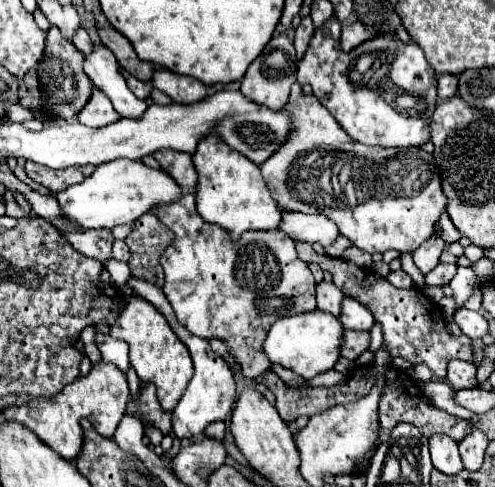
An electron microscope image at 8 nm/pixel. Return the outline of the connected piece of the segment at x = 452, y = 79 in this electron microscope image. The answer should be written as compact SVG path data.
M453 74L439 76L439 102L451 98L457 92L457 84L459 84L459 78Z

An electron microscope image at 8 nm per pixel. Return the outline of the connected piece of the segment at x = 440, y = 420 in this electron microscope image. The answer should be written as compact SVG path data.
M389 364L387 370L385 370L383 396L379 400L379 426L381 426L381 430L379 430L379 440L375 442L375 448L387 440L387 436L391 434L391 428L397 422L411 422L411 424L415 424L421 430L421 434L427 436L427 438L431 438L433 434L441 432L441 434L451 436L455 442L463 440L463 436L471 434L471 430L475 428L469 420L461 420L461 418L451 416L445 410L439 410L437 406L433 406L433 402L423 394L421 386L413 378L409 378L409 374L405 370L395 368L393 364Z

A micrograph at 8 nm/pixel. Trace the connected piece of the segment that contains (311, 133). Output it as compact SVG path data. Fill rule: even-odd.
M295 82L291 88L289 102L285 110L293 116L293 130L287 142L269 158L261 164L261 174L277 200L277 204L283 210L293 210L293 212L303 212L303 214L323 214L329 220L333 220L343 236L347 236L357 248L375 254L375 252L387 252L387 250L397 250L397 252L413 252L423 244L423 240L431 238L437 230L437 222L441 214L447 208L447 196L443 196L441 180L437 170L433 168L431 160L433 156L423 152L423 148L379 148L379 146L365 146L355 142L327 112L327 108L321 106L315 96L303 94L301 86ZM345 156L359 156L365 160L365 180L361 186L361 192L355 192L355 200L349 202L347 192L341 190L339 184L339 170L341 170L341 158ZM323 172L331 172L331 190L323 190L319 184L319 176Z

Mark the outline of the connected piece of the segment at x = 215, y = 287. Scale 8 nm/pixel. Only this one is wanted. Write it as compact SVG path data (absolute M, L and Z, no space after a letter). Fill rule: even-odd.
M183 194L181 200L169 206L157 208L157 218L175 232L175 242L161 256L165 270L163 292L171 302L179 322L201 338L219 338L227 342L231 354L239 360L245 378L257 378L271 368L267 354L263 352L263 340L277 318L287 318L301 312L311 312L315 304L315 280L309 266L297 258L295 242L281 230L271 232L245 232L237 242L231 242L223 228L203 222L195 210L195 196Z

